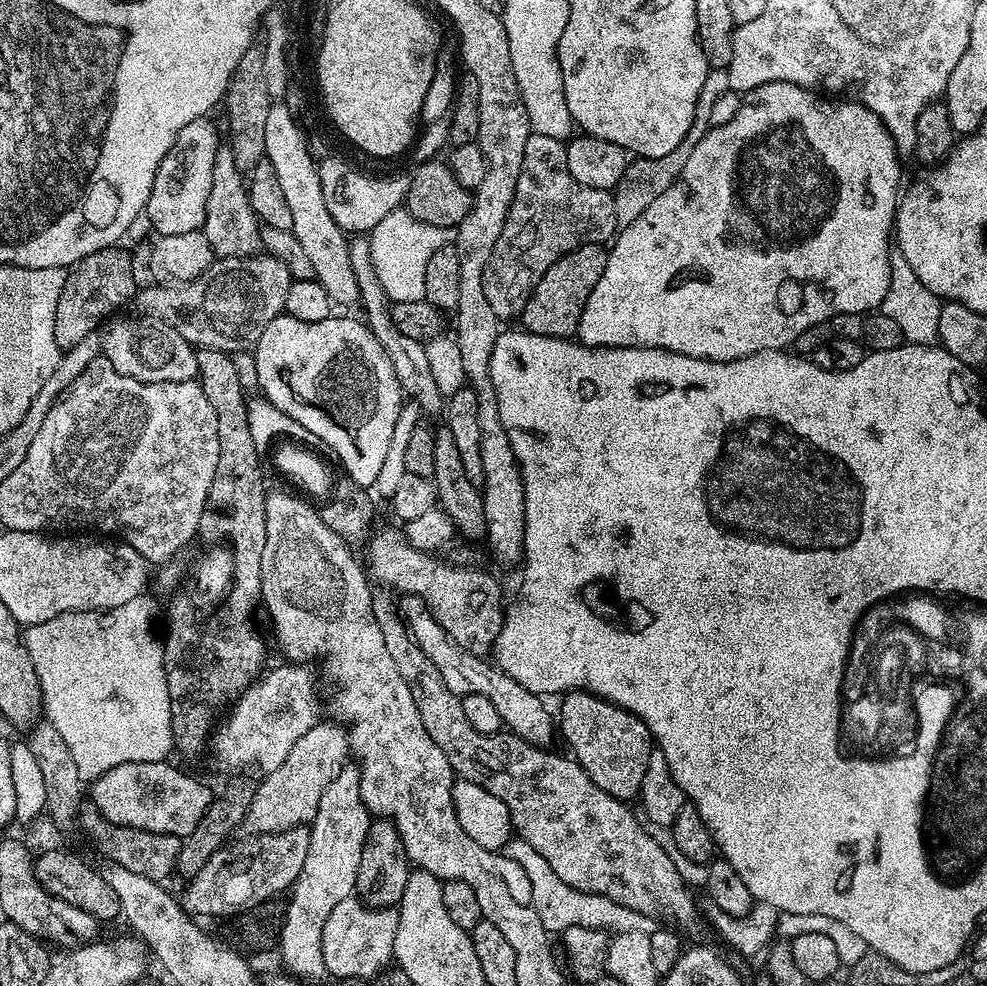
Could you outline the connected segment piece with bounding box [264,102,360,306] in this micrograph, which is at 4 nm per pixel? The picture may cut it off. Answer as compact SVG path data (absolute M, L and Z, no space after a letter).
M273 103L270 115L266 117L264 155L278 174L278 182L294 221L291 232L296 235L298 242L302 242L302 250L306 250L306 258L310 258L310 266L314 266L314 278L322 282L322 286L326 286L326 294L330 294L333 305L355 305L360 299L360 291L358 278L354 278L354 269L350 267L349 237L338 226L338 222L330 218L326 198L322 198L318 164L312 159L308 149L308 136L292 116L295 116L293 109L287 103Z

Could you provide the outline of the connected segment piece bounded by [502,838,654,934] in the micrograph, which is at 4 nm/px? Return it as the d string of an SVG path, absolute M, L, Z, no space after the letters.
M513 838L504 845L502 849L505 856L509 856L522 870L526 870L526 878L530 878L530 894L534 902L534 910L538 910L538 918L542 918L542 926L549 934L562 934L570 926L582 926L583 928L598 928L607 930L609 933L617 932L647 932L651 933L654 928L654 921L649 916L638 914L626 906L618 906L605 896L590 894L582 890L574 890L574 886L566 886L554 870L550 870L546 858L530 846L530 842Z

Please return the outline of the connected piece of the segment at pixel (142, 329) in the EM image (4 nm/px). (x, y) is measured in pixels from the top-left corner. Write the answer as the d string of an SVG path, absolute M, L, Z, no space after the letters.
M141 315L139 319L113 319L107 325L108 333L105 331L102 336L103 359L112 363L118 374L126 374L126 378L134 378L138 382L186 382L197 379L196 348L186 342L176 328L164 324L155 316Z

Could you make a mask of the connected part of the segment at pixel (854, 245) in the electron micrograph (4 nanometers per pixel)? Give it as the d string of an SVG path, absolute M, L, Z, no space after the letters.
M766 82L762 86L758 86L753 92L747 93L741 99L738 114L734 114L734 118L730 118L730 122L717 128L709 127L708 133L690 150L690 158L686 158L684 169L680 171L680 177L665 192L658 194L658 198L654 198L654 202L650 202L650 206L646 206L646 210L642 210L642 214L638 214L638 218L634 218L634 222L630 222L630 226L620 228L617 231L607 249L606 270L602 270L602 278L598 278L598 286L594 286L594 290L590 290L590 298L586 298L582 318L576 327L575 335L578 337L579 343L584 344L587 348L661 348L667 352L677 352L703 360L737 360L759 352L778 352L787 349L794 344L798 334L809 329L810 326L814 326L815 323L831 322L834 314L846 314L847 312L867 314L879 309L886 296L886 290L890 286L892 256L890 251L888 252L888 244L890 248L894 240L896 205L902 195L900 160L902 160L902 156L896 150L894 138L888 133L886 126L878 118L878 114L874 114L874 110L870 110L865 104L858 104L851 98L829 98L827 95L817 94L811 88L803 88L790 82Z

